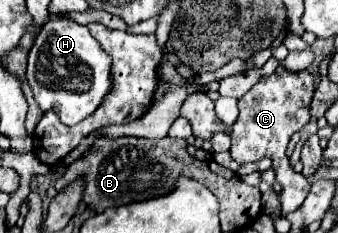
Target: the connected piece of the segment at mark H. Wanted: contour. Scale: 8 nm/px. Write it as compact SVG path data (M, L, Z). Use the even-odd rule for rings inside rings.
M57 16L41 28L33 48L29 50L27 84L43 112L83 112L91 116L113 86L111 58L89 34L87 26Z

